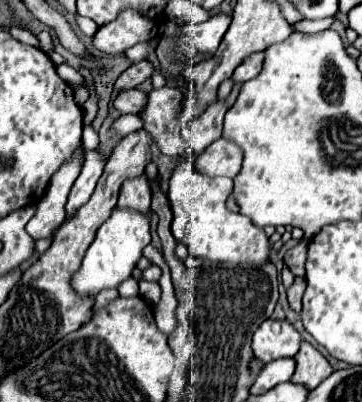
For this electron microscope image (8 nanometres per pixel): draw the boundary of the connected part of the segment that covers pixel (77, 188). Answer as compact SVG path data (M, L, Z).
M97 150L95 152L85 152L83 170L81 170L79 178L75 180L75 184L69 192L67 204L65 204L65 212L67 212L65 220L75 216L77 208L81 208L91 198L91 194L95 190L95 184L97 184L101 172L103 172L103 166L105 166L105 158Z

